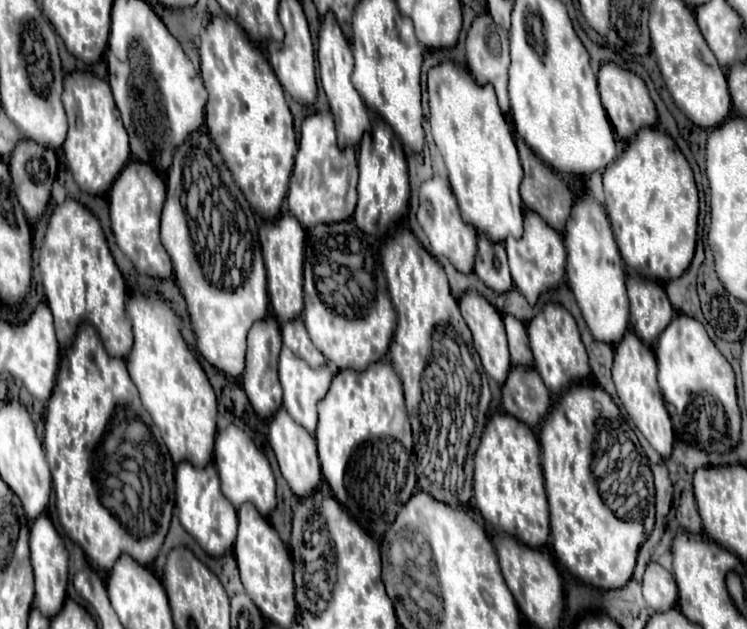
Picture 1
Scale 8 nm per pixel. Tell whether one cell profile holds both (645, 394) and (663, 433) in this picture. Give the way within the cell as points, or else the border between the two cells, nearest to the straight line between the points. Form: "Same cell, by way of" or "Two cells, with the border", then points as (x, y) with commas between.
Same cell, by way of (652, 408)

